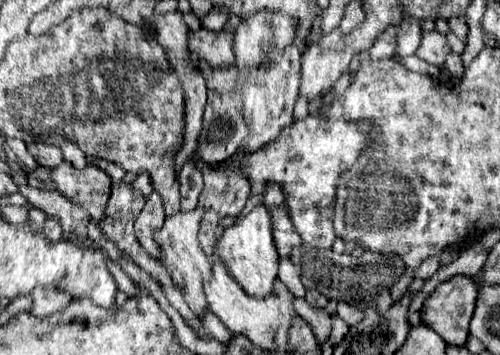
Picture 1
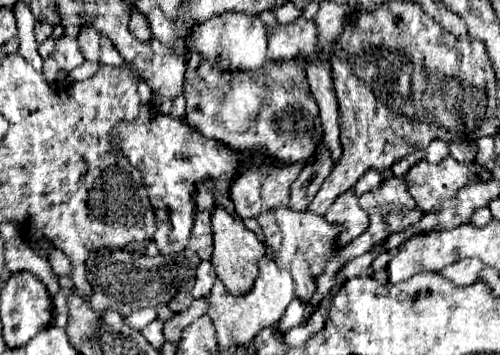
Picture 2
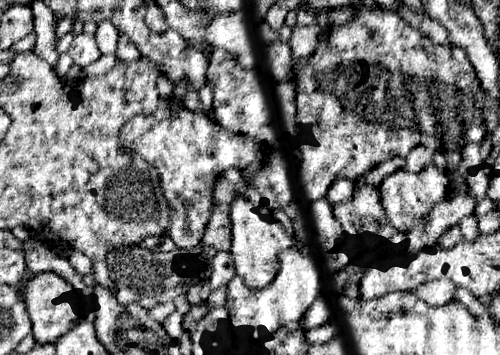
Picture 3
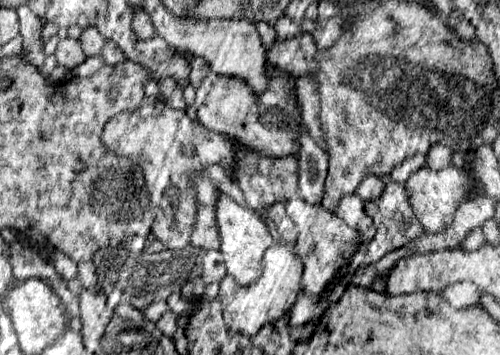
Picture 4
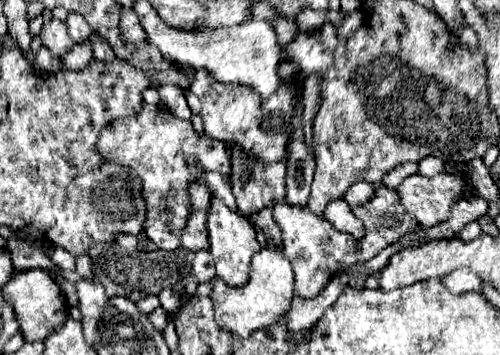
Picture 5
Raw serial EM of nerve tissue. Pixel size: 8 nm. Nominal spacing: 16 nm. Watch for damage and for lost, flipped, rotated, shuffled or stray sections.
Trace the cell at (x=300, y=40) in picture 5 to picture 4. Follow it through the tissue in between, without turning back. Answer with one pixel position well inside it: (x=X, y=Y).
(x=399, y=84)

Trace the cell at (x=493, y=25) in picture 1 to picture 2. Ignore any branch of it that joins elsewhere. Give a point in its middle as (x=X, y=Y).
(x=0, y=26)

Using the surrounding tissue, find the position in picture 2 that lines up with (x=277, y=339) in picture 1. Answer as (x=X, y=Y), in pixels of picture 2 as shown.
(x=227, y=338)

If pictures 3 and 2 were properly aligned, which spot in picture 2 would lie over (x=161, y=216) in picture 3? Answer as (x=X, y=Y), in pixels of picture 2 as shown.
(x=145, y=220)

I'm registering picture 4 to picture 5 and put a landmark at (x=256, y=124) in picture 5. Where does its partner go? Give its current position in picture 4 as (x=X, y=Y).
(x=254, y=117)

